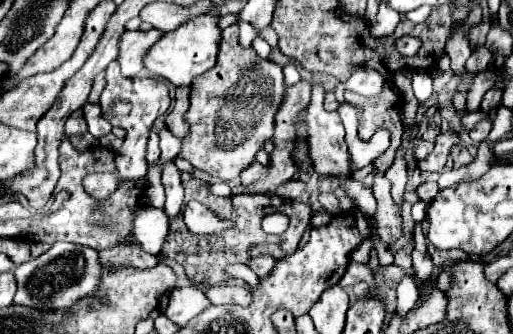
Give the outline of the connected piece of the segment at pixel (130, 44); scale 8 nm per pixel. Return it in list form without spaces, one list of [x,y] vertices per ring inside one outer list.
[[[139,29],[139,31],[125,31],[121,39],[121,51],[117,61],[121,63],[121,75],[135,77],[141,73],[143,57],[149,53],[149,49],[161,39],[163,31],[157,29]]]

